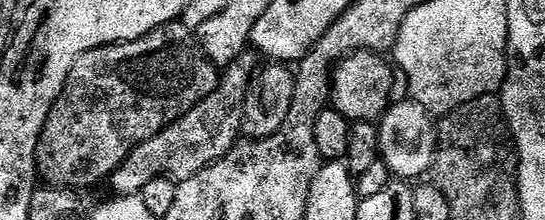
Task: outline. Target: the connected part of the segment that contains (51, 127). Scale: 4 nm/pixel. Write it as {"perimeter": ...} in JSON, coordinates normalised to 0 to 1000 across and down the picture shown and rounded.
{"perimeter":[[[328,91],[305,100],[303,114],[290,118],[281,145],[273,145],[242,191],[215,191],[209,209],[187,209],[176,227],[156,236],[145,259],[141,291],[134,291],[134,309],[123,350],[123,373],[116,391],[112,423],[108,423],[108,445],[97,473],[97,491],[79,568],[79,595],[72,623],[72,668],[64,695],[64,764],[70,805],[84,841],[121,855],[139,873],[152,873],[158,845],[178,841],[187,809],[189,823],[202,814],[206,782],[233,723],[237,691],[244,691],[259,655],[266,655],[266,636],[281,636],[281,618],[294,609],[305,573],[316,573],[325,541],[349,509],[363,464],[382,445],[402,395],[404,350],[404,305],[394,300],[380,264],[380,241],[367,209],[363,168]]]}

